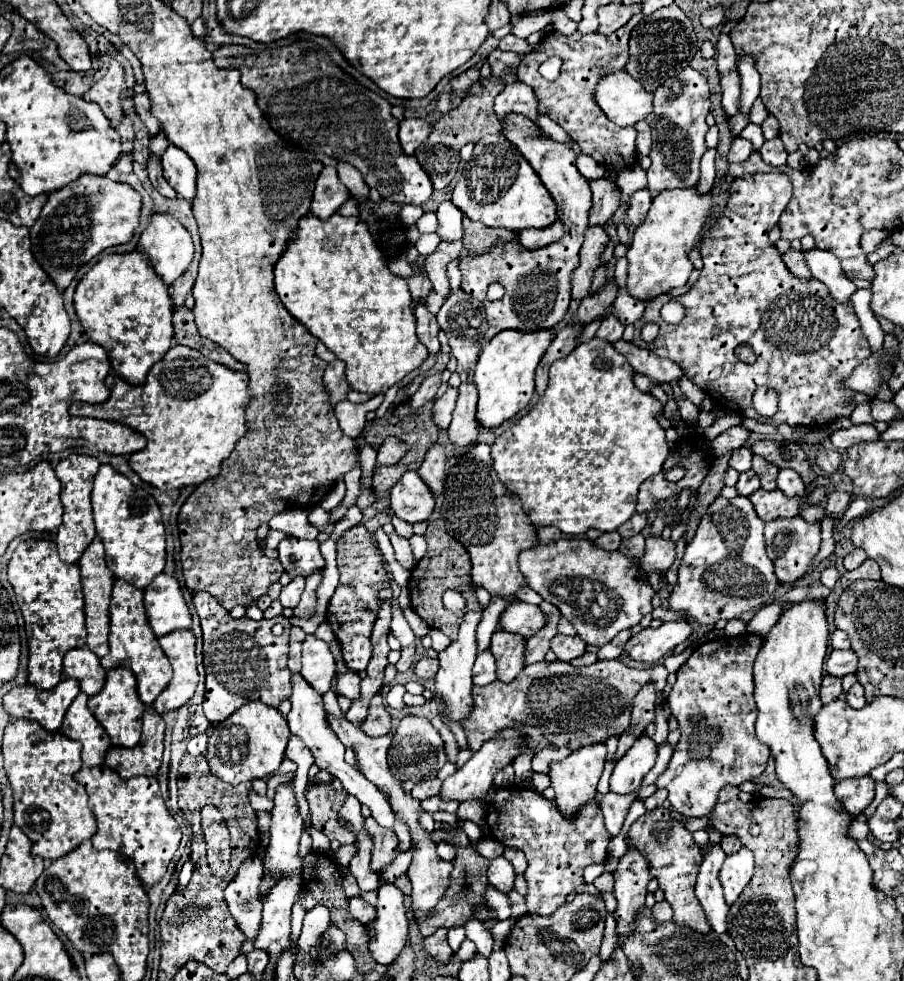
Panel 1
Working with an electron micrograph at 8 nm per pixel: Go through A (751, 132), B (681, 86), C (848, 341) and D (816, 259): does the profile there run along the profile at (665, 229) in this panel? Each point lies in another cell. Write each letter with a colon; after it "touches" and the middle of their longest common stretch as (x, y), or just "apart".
A: apart
B: touches (677, 188)
C: touches (703, 231)
D: apart

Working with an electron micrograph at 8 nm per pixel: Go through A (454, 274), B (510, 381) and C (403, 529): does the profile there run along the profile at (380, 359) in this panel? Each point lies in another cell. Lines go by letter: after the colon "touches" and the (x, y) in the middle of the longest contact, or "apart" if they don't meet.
A: apart
B: apart
C: apart

